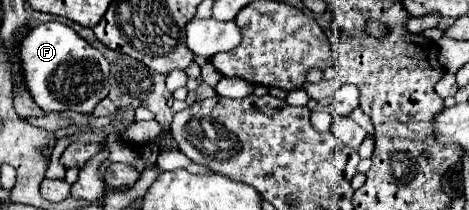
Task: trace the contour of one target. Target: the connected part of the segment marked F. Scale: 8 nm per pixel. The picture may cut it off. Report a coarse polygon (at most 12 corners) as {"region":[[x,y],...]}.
{"region":[[57,20],[29,30],[21,72],[45,112],[93,112],[109,62]]}

